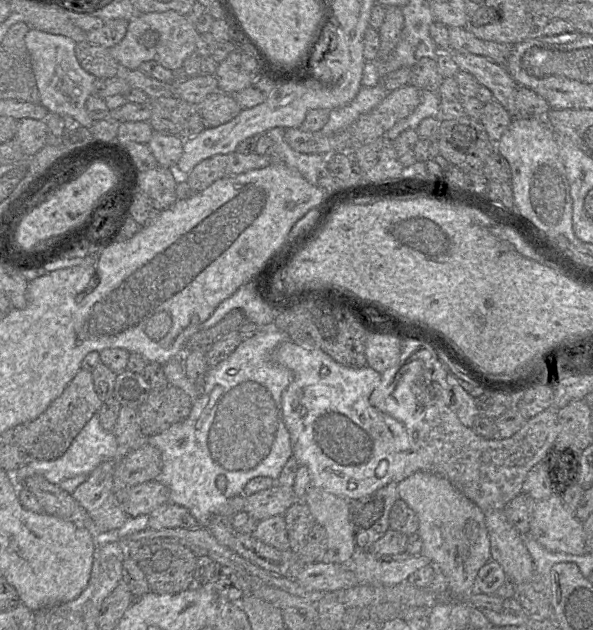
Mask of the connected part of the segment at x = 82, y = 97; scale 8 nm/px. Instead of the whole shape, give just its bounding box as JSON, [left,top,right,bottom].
[25,28,97,128]

